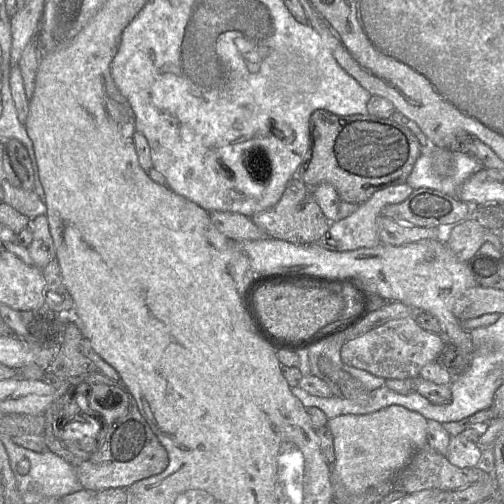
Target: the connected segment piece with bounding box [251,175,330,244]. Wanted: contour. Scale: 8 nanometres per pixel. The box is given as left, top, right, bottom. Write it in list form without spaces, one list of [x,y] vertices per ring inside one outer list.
[[[297,175],[293,176],[287,182],[280,200],[273,207],[252,215],[251,220],[268,237],[294,244],[314,244],[327,233],[330,221],[323,214],[312,189]]]

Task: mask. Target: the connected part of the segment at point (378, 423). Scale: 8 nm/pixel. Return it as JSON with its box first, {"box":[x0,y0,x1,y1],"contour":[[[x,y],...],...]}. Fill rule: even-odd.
{"box":[328,405,427,497],"contour":[[[391,405],[379,411],[365,414],[353,415],[346,414],[334,417],[328,420],[328,426],[333,436],[333,446],[335,450],[335,461],[332,465],[332,497],[333,497],[333,481],[340,482],[346,490],[352,494],[361,494],[370,488],[377,487],[385,483],[392,483],[395,477],[409,464],[415,453],[427,443],[427,420],[418,412],[411,411],[400,405]]]}

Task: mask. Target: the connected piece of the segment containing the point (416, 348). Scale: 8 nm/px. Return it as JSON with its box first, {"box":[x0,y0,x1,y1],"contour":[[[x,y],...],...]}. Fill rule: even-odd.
{"box":[341,316,445,379],"contour":[[[415,316],[390,320],[367,333],[349,340],[341,348],[342,361],[384,379],[407,379],[420,376],[421,369],[436,361],[445,345],[442,334],[421,328]]]}

